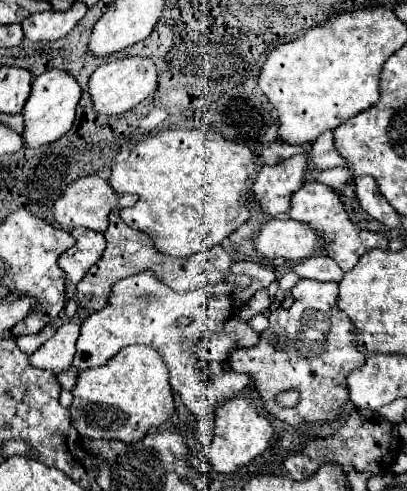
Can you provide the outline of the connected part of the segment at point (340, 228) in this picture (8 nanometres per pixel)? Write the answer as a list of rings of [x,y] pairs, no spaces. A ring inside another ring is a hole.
[[[306,181],[294,195],[292,195],[292,207],[290,207],[290,217],[302,223],[308,223],[314,231],[324,235],[322,247],[326,249],[326,255],[332,257],[342,271],[350,271],[358,259],[370,251],[370,249],[388,249],[388,241],[378,235],[378,233],[362,233],[358,227],[352,225],[348,219],[348,213],[344,209],[344,203],[336,195],[336,191],[324,183],[318,181]]]

